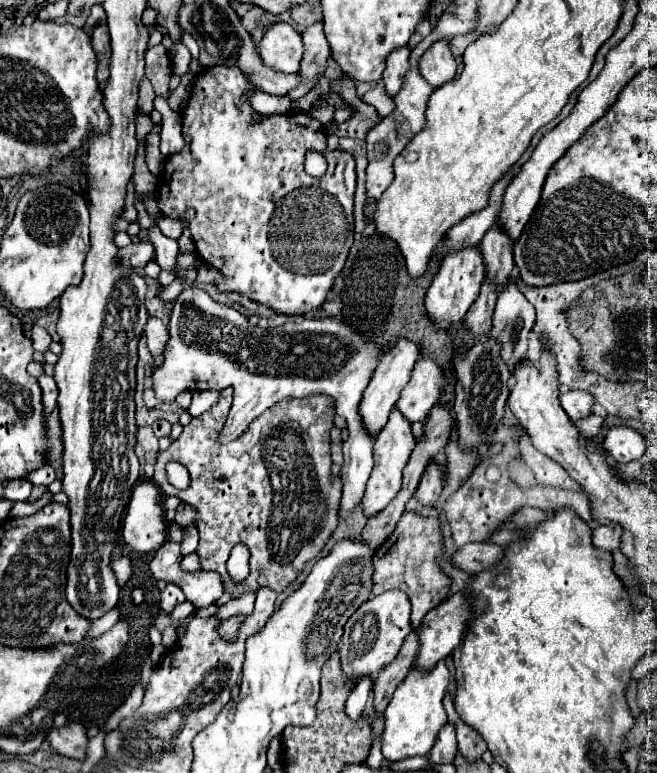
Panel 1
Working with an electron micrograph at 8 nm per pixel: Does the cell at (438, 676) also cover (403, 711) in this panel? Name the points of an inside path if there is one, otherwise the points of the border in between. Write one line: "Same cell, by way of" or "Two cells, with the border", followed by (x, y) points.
Same cell, by way of (406, 709)

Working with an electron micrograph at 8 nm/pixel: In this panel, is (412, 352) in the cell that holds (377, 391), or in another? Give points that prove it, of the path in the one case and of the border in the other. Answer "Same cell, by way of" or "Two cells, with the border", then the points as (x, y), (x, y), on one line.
Same cell, by way of (394, 369)

